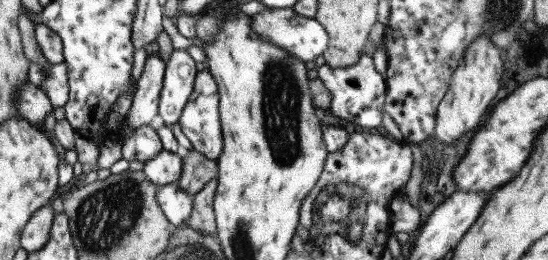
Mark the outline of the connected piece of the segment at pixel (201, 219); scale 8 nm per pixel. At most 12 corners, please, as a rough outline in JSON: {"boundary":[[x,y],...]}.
{"boundary":[[218,179],[193,195],[186,223],[198,232],[217,231],[213,200]]}

